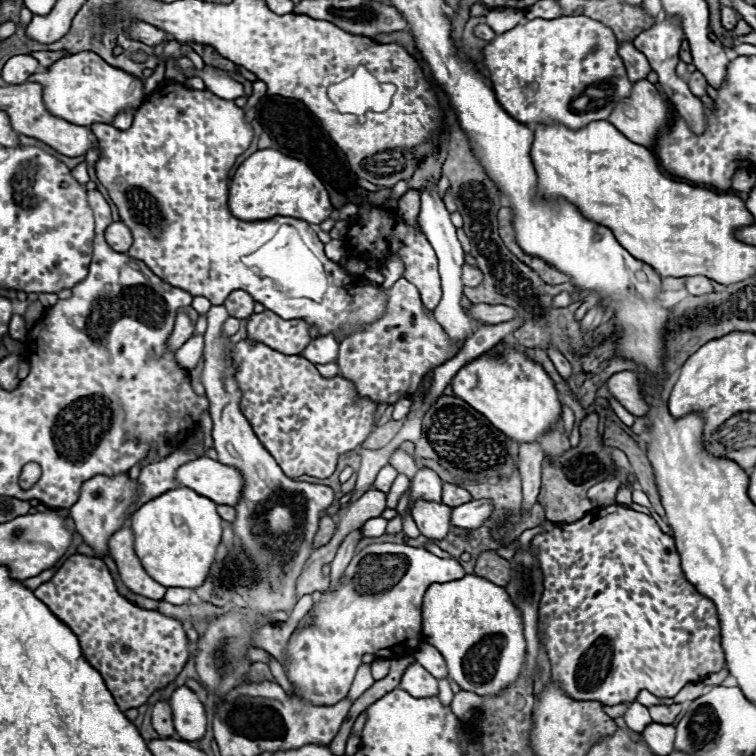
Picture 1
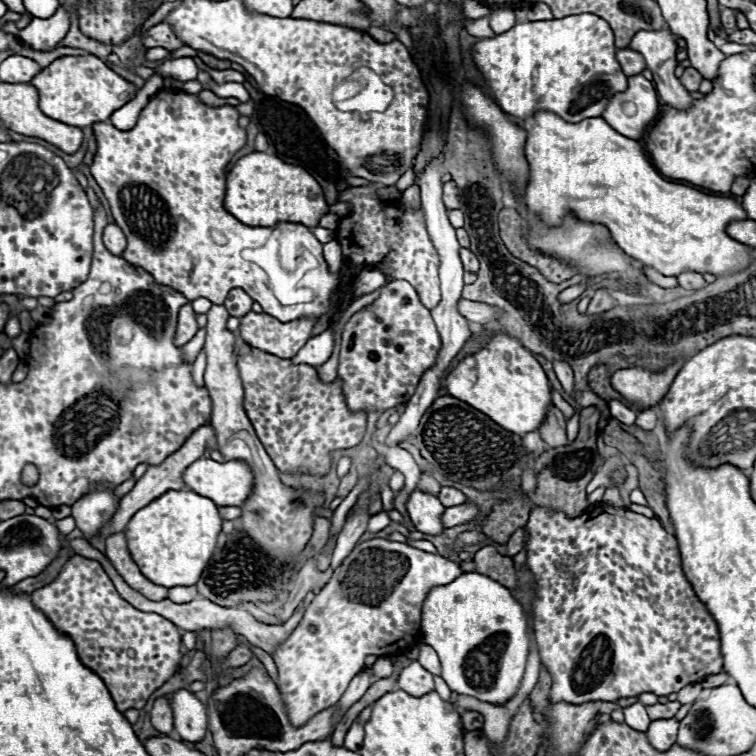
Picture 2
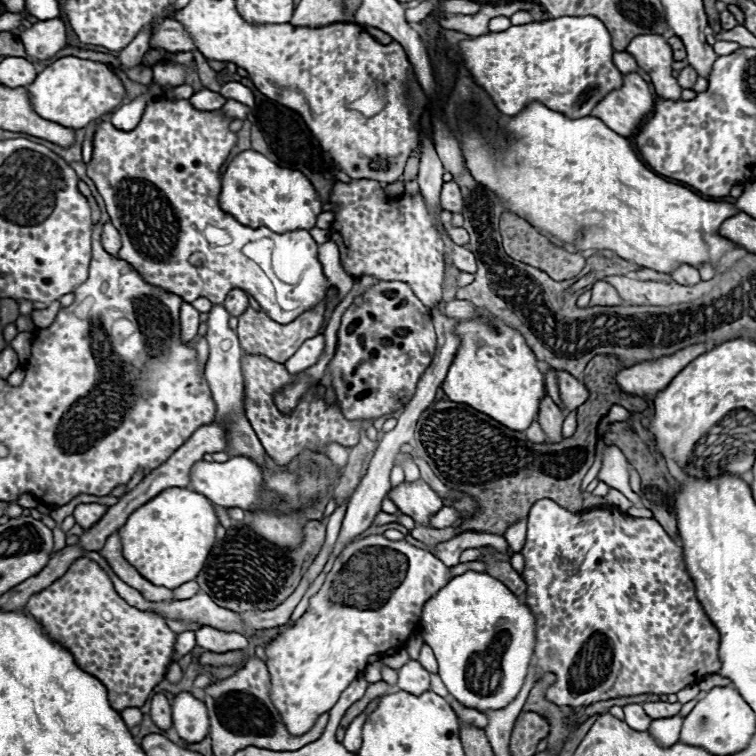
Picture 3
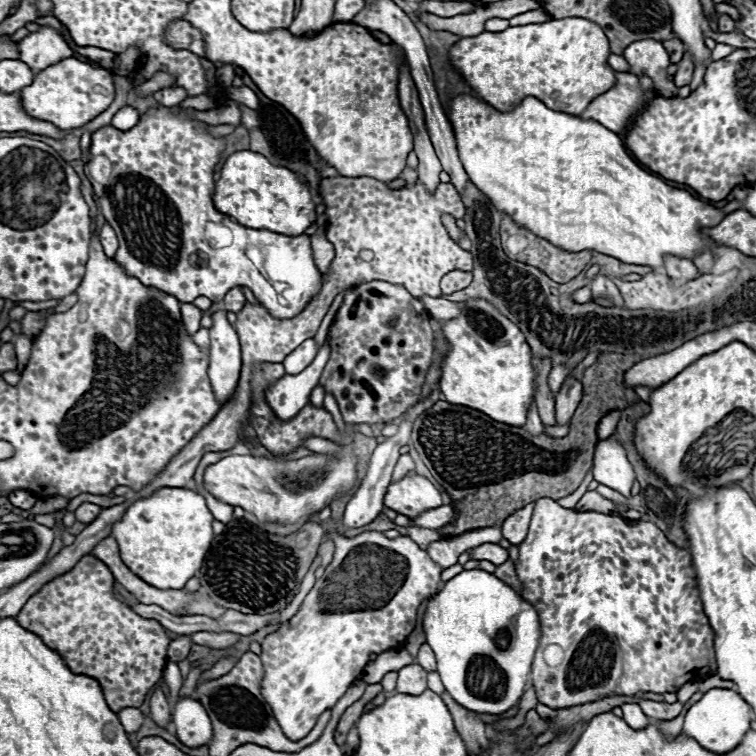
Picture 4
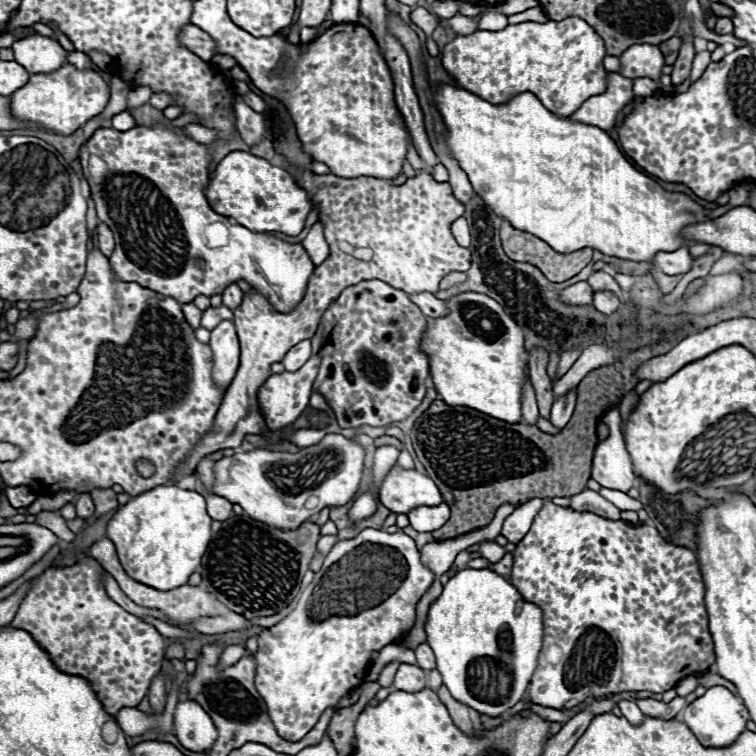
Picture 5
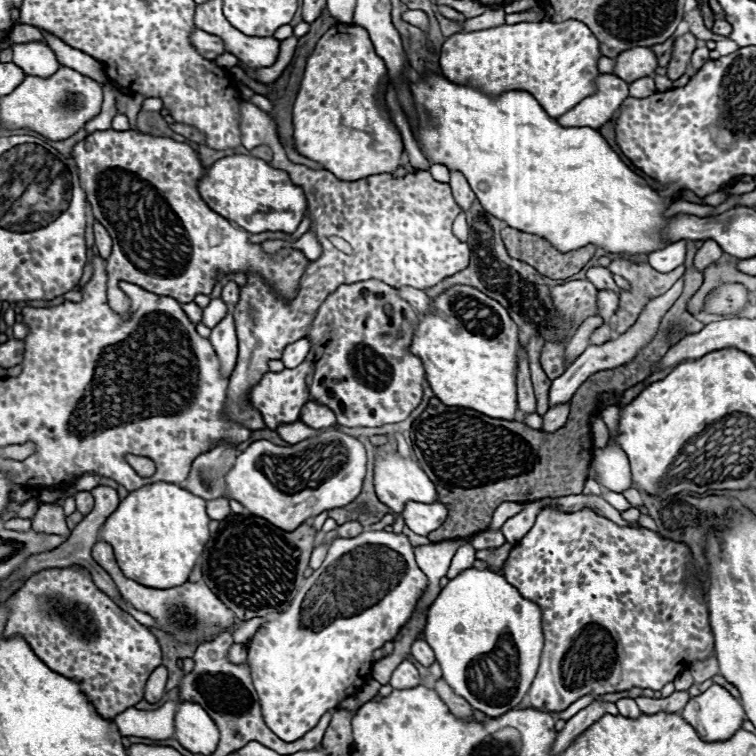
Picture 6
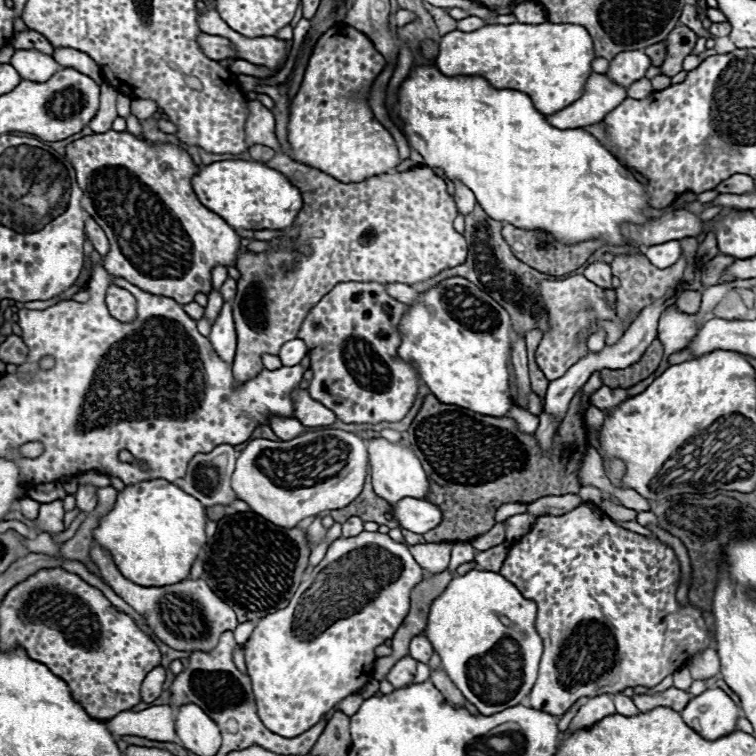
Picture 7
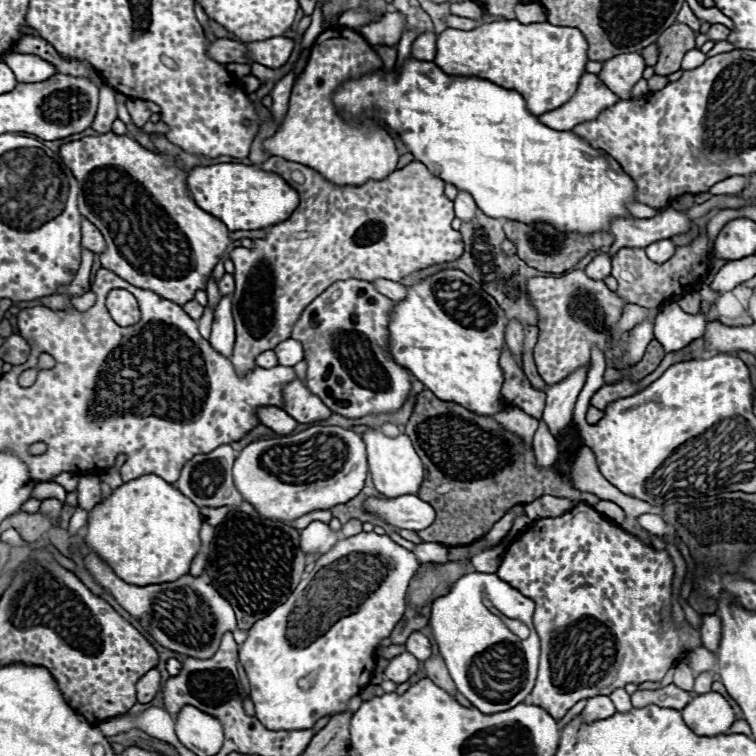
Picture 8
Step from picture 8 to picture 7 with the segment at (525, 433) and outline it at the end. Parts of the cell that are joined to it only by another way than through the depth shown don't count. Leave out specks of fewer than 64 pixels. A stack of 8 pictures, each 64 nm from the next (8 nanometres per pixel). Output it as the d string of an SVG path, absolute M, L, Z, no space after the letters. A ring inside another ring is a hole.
M514 406L514 408L508 412L508 418L512 418L512 420L520 426L520 430L526 432L526 434L534 434L536 428L538 428L538 418L536 418L534 414L530 414L528 410L524 410L524 408Z

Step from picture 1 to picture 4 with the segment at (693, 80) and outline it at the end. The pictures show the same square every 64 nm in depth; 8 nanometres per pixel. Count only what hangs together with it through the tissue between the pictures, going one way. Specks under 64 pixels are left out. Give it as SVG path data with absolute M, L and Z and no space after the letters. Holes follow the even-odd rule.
M684 52L684 58L678 62L678 72L674 74L674 84L676 86L688 86L694 74L694 64L690 60L690 54Z

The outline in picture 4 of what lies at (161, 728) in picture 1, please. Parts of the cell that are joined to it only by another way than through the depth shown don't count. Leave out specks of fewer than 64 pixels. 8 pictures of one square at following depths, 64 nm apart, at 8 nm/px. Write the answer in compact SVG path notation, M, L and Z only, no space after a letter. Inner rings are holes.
M156 688L150 698L150 718L162 728L166 728L170 724L170 706L160 688Z

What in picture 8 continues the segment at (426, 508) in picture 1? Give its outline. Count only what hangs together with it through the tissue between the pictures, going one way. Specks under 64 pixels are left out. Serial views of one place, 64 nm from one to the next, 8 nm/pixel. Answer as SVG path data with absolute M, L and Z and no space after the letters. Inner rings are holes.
M368 428L364 432L364 442L366 442L366 452L368 452L368 468L372 474L372 482L376 490L386 496L404 496L404 494L418 494L418 488L424 482L424 468L414 452L410 438L406 434L400 434L398 438L388 438L382 434L380 428Z

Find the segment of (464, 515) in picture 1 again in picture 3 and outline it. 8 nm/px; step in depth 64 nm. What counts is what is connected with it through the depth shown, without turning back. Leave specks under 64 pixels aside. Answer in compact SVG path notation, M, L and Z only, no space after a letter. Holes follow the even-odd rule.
M444 506L440 512L436 512L436 514L432 516L432 526L434 526L434 528L448 528L448 526L456 524L458 518L462 520L462 514L458 514L458 510L454 510L454 508L450 508L450 506Z

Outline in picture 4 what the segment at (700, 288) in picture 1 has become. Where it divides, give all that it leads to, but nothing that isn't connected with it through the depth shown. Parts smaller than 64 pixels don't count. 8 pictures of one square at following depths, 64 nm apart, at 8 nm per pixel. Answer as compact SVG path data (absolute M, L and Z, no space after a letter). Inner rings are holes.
M668 256L666 258L666 266L664 266L666 274L674 280L680 280L680 282L690 282L698 276L698 270L696 266L690 262L690 260L684 260L684 258L674 258L674 256Z

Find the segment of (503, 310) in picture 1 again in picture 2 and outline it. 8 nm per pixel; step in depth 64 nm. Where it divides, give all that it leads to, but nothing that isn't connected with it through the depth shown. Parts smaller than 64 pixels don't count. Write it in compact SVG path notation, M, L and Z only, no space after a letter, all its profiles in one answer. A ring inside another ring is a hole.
M460 300L458 310L466 320L470 320L474 324L496 322L502 316L502 312L498 312L498 308L490 308L488 304L474 304L472 300Z

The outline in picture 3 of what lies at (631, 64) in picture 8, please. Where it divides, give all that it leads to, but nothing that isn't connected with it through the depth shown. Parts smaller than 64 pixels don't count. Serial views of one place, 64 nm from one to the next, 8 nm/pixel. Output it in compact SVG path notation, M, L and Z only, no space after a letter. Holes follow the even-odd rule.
M636 36L626 52L630 52L640 70L648 72L658 98L682 100L682 86L672 76L672 48L664 36Z

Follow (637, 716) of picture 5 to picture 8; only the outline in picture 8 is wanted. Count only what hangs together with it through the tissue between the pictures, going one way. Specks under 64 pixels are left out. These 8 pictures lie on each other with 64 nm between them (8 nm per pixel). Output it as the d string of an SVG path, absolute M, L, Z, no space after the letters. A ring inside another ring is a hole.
M618 688L610 694L612 702L616 704L616 710L618 712L630 712L632 710L632 702L630 702L630 694L624 690L624 688Z

